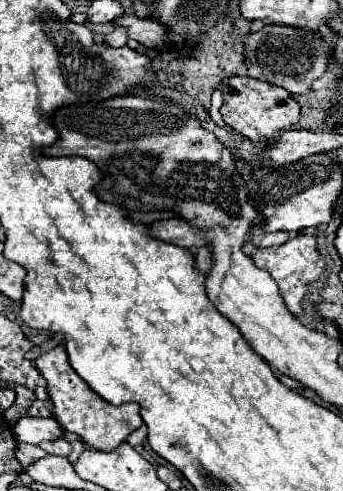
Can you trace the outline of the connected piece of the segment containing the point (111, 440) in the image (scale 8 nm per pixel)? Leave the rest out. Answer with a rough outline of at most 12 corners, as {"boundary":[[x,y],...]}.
{"boundary":[[42,353],[54,419],[92,449],[116,449],[142,425],[140,405],[112,405],[68,363]]}

